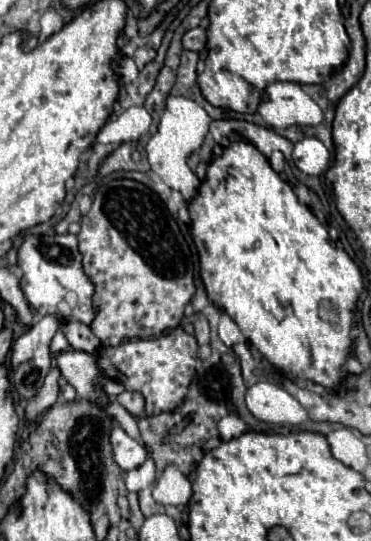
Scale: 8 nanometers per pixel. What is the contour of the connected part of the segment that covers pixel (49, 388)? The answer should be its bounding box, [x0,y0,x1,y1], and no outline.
[26,368,60,422]

